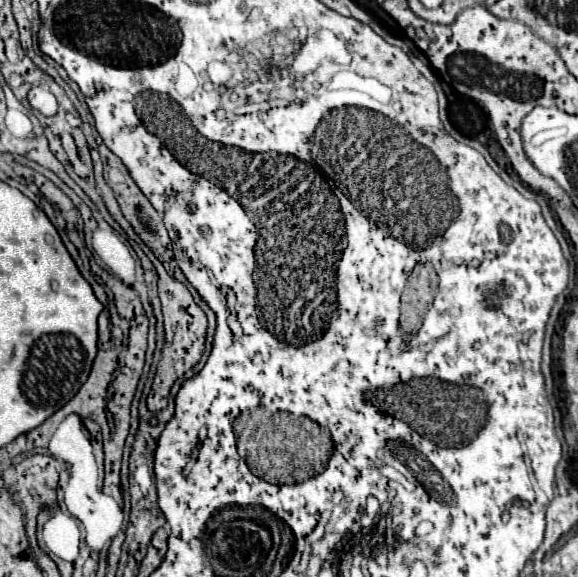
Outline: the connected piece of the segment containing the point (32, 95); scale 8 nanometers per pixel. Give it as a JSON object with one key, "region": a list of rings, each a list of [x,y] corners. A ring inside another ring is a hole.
{"region":[[[42,85],[30,89],[30,93],[28,93],[28,103],[30,103],[30,107],[32,107],[34,111],[38,111],[38,113],[42,113],[42,115],[46,115],[46,117],[56,115],[56,111],[58,111],[58,101],[56,101],[56,97],[52,95],[50,89],[46,89],[46,87],[42,87]]]}

